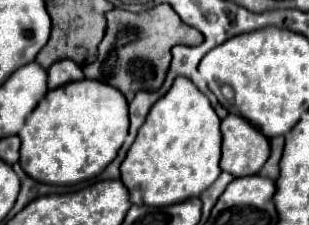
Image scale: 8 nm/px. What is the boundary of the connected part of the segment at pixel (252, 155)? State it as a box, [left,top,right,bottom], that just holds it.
[220,114,270,176]

